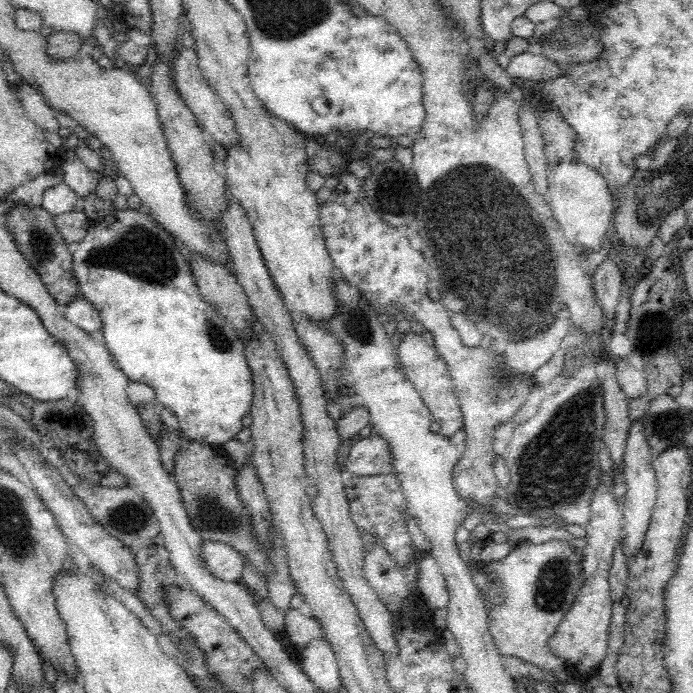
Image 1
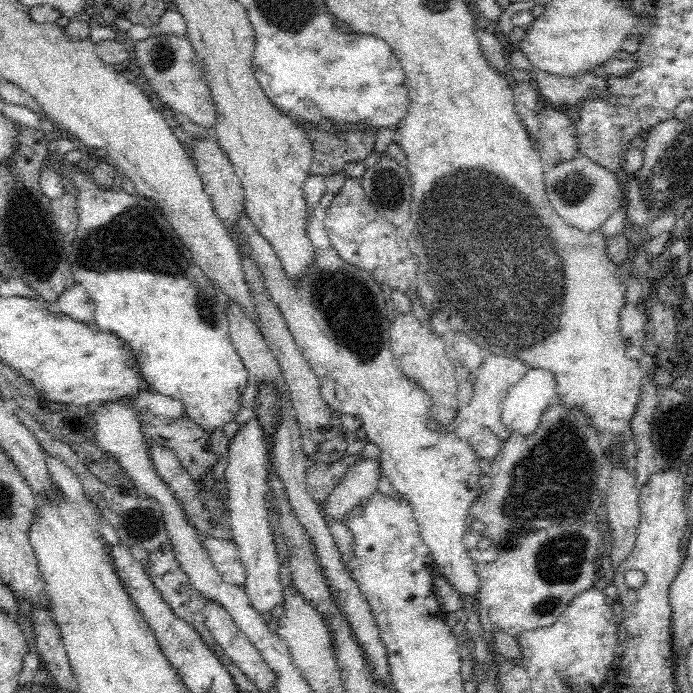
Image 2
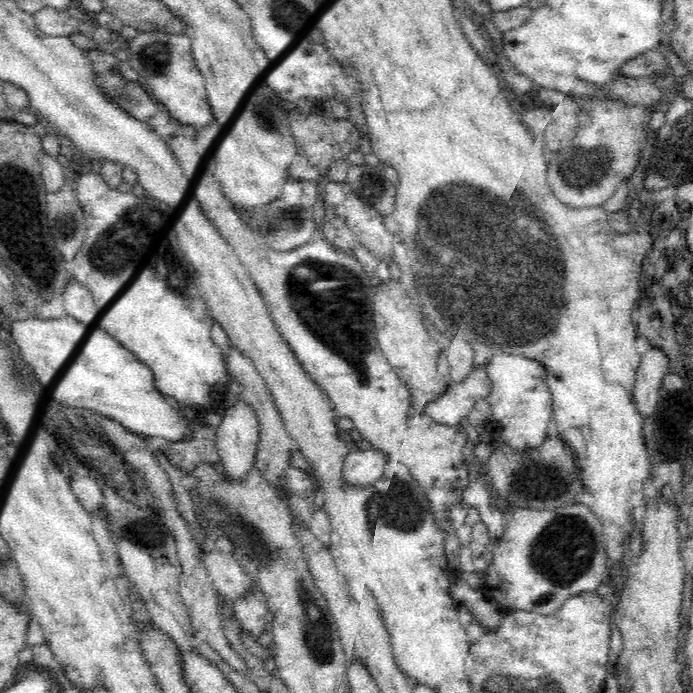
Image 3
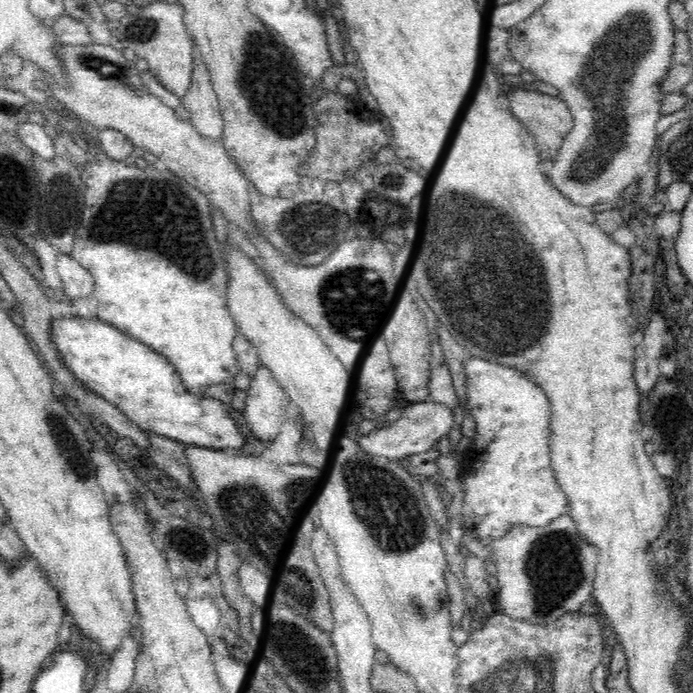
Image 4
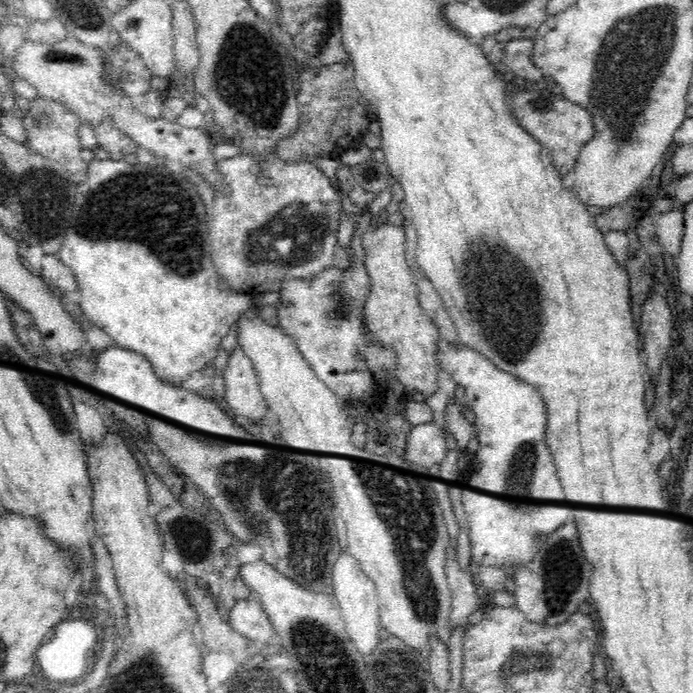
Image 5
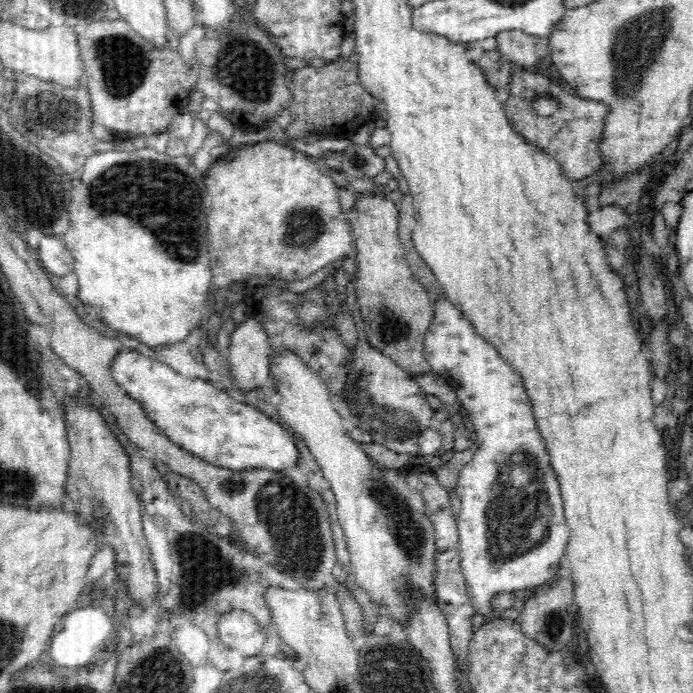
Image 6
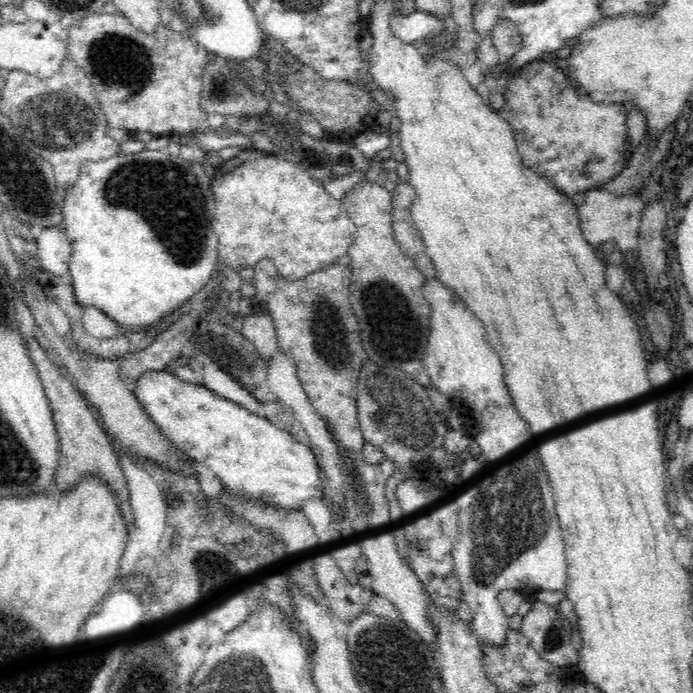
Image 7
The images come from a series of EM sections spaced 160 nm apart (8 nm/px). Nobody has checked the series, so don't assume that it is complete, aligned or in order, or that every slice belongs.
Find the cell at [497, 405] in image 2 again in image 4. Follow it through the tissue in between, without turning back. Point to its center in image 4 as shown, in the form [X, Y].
[424, 423]

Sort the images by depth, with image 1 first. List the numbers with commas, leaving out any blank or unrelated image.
1, 2, 3, 4, 5, 6, 7

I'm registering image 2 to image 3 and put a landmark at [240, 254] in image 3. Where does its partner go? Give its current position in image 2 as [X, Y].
[258, 255]

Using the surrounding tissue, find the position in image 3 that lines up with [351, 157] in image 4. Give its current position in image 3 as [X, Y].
[323, 154]

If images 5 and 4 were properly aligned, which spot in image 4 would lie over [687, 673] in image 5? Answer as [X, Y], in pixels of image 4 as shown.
[681, 679]

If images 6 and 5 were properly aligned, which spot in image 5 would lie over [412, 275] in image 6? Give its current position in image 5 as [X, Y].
[411, 281]

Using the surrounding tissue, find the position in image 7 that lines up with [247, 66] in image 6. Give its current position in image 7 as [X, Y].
[250, 72]

